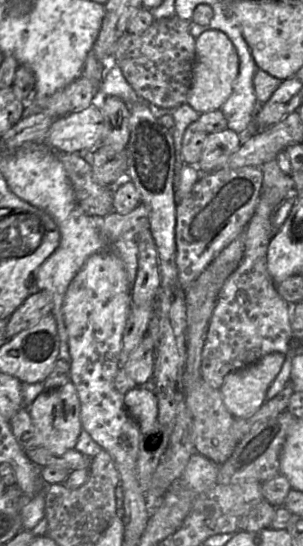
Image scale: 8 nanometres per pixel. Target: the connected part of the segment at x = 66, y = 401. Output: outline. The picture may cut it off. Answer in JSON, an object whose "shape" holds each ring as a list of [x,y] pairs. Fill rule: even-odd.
{"shape":[[[72,381],[52,390],[44,390],[29,405],[28,412],[37,433],[37,445],[46,447],[56,454],[75,448],[82,424],[80,401]]]}

